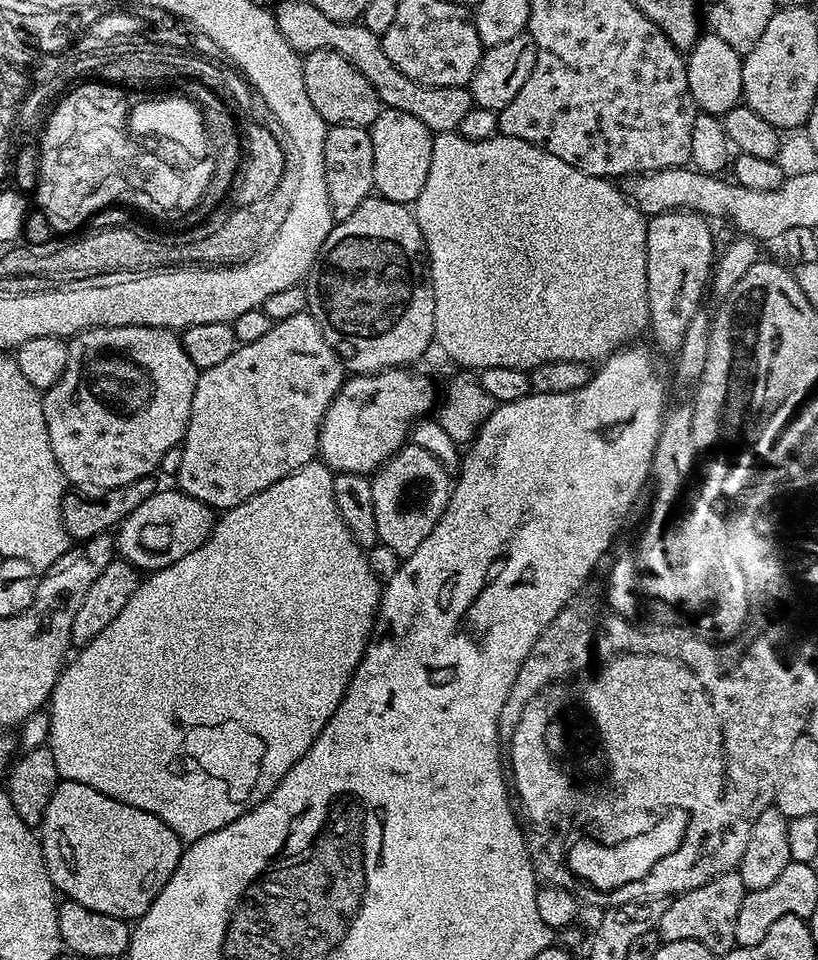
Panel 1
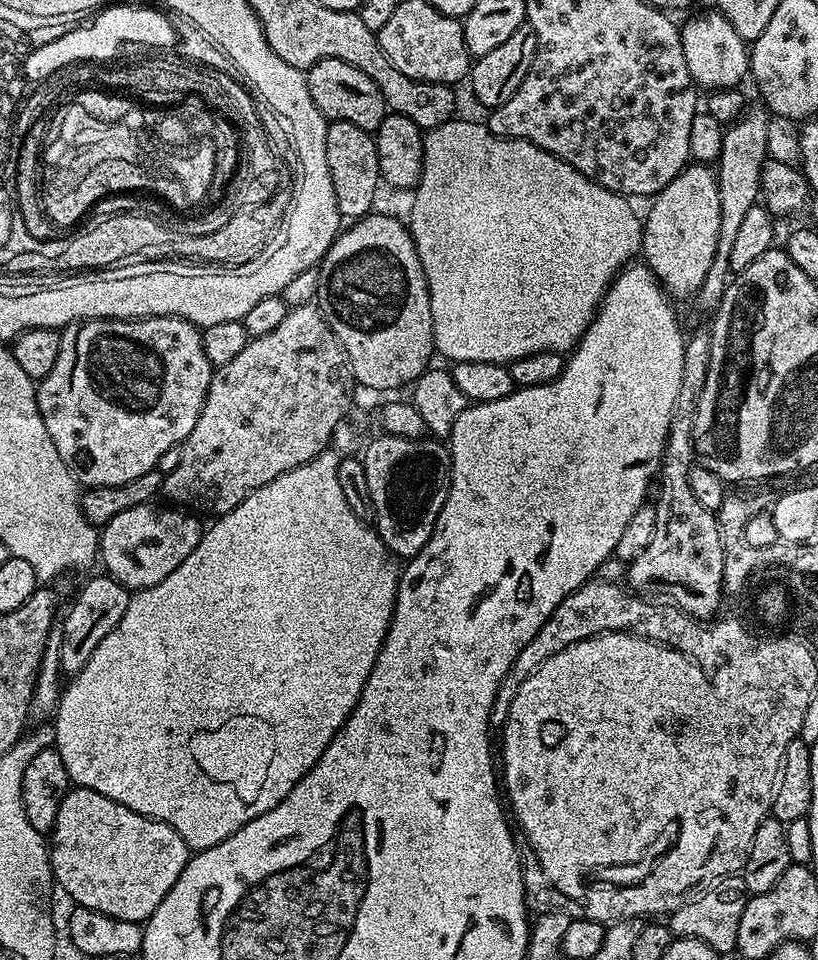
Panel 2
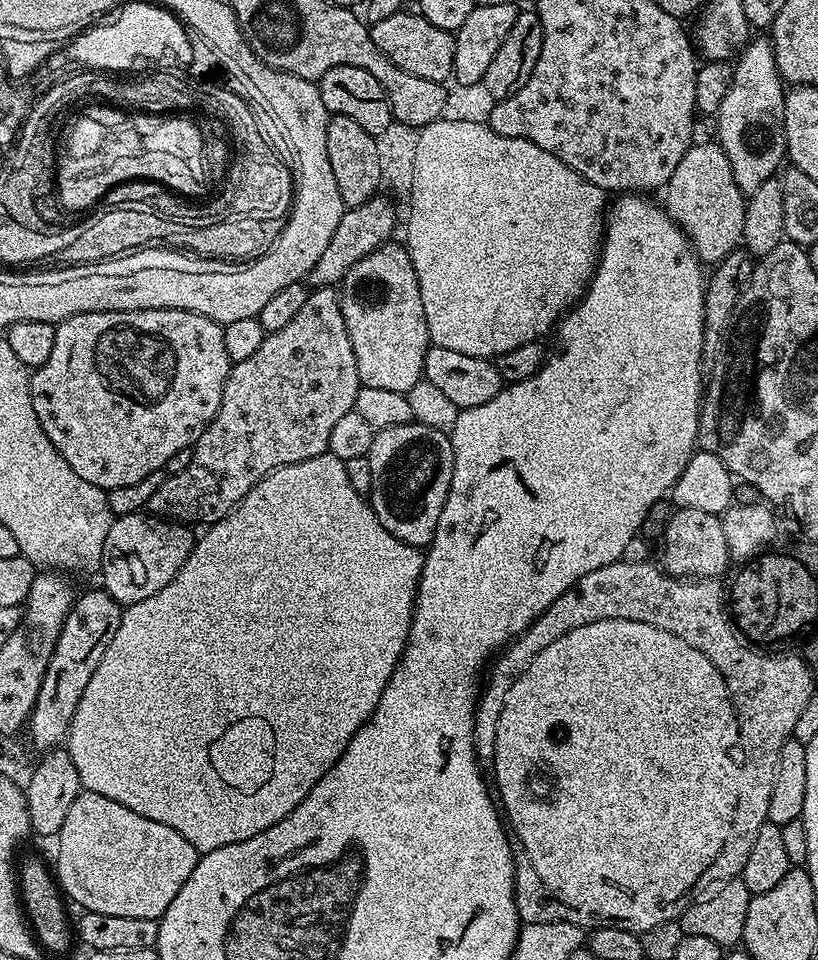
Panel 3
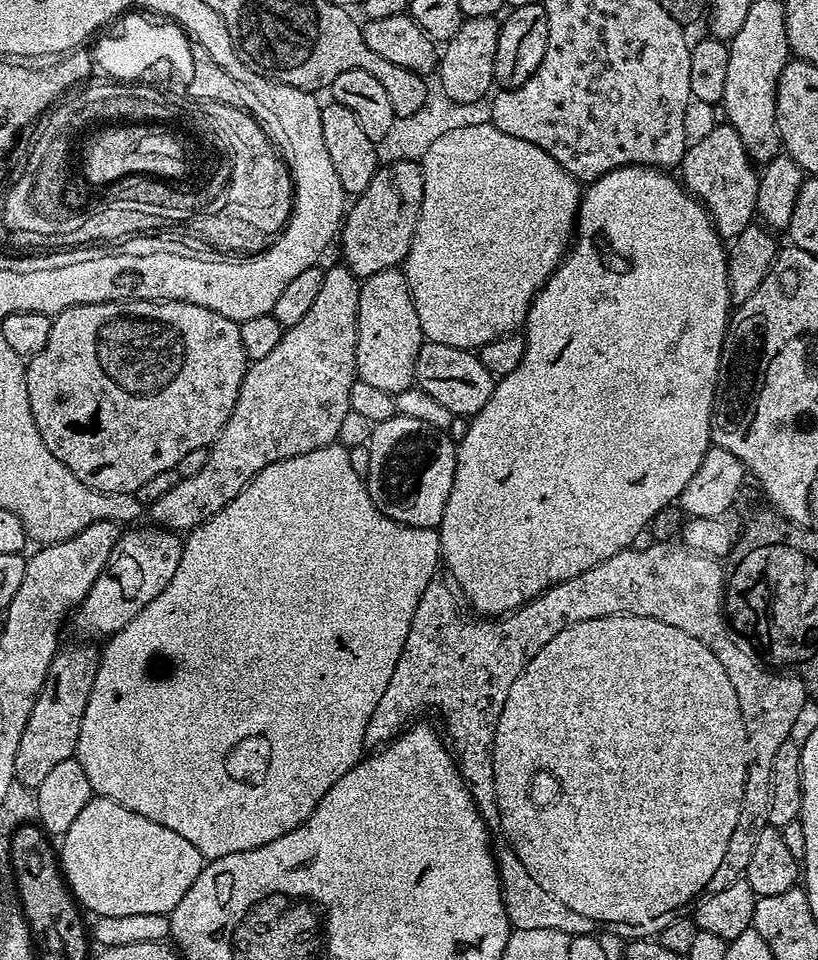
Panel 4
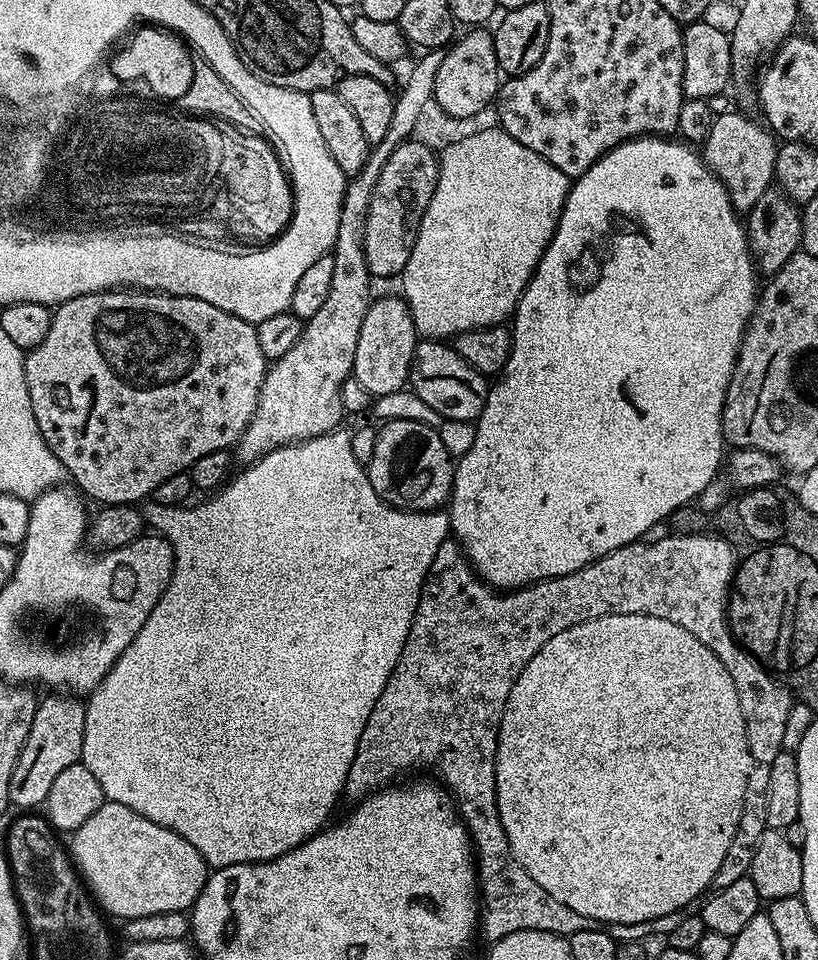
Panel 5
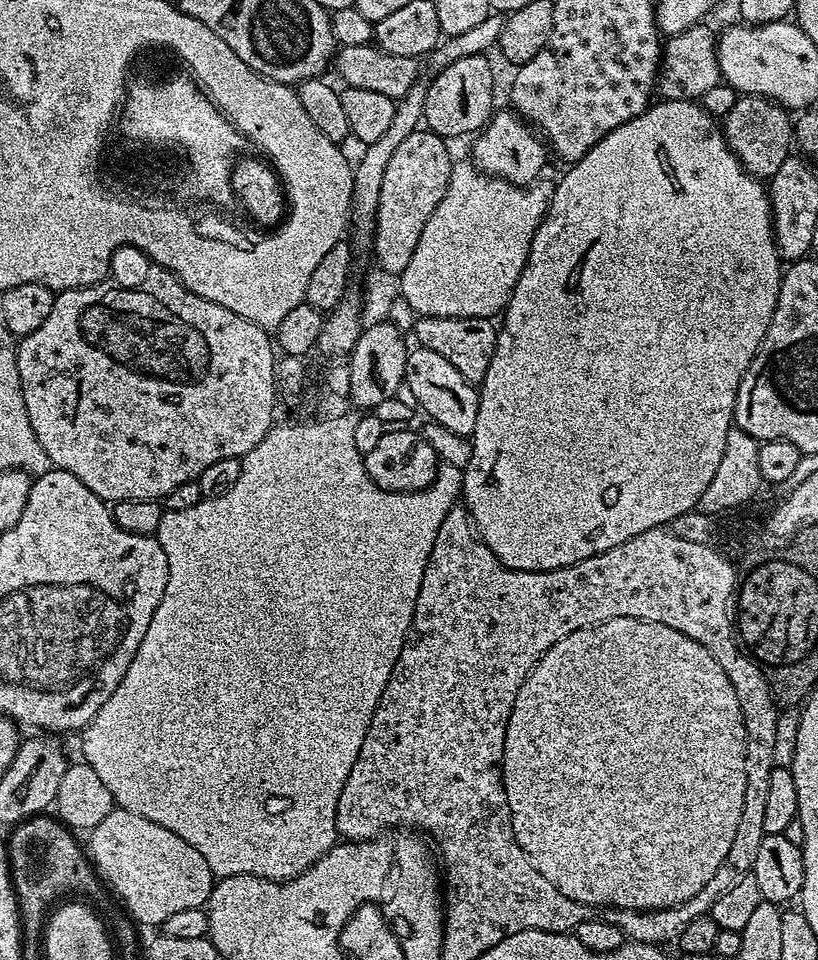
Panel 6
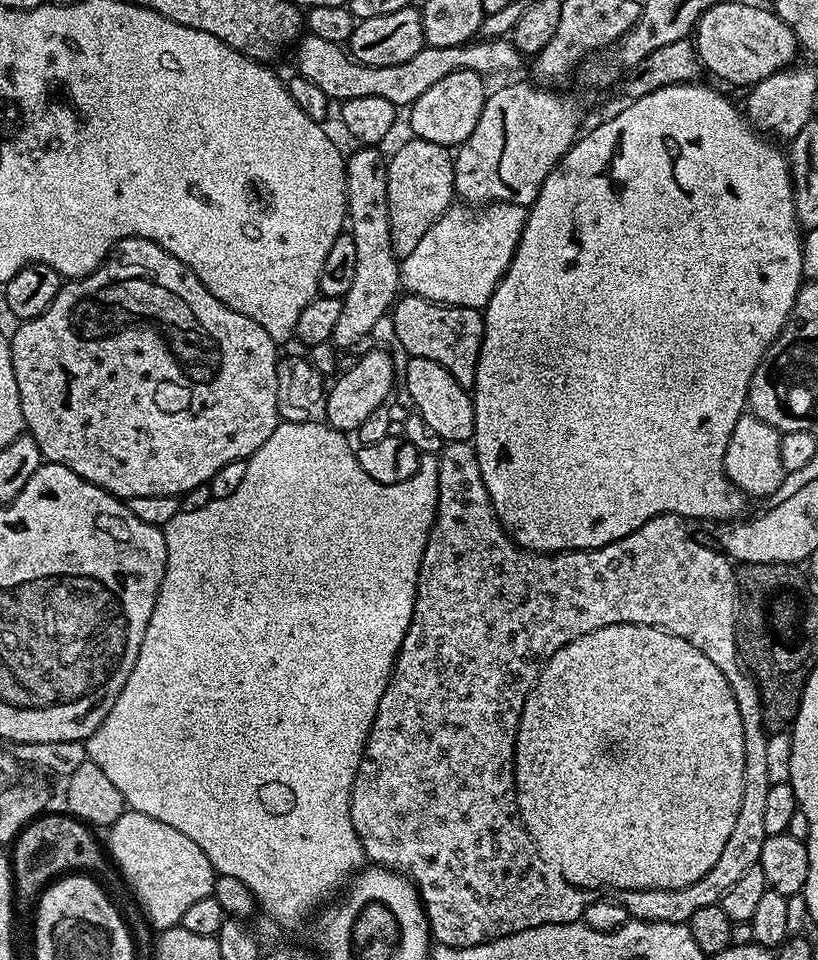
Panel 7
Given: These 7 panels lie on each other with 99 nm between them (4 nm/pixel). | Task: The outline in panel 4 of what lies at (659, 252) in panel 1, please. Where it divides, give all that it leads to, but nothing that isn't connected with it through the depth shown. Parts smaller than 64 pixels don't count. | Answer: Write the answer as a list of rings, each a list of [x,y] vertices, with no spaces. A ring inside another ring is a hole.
[[[720,122],[717,128],[710,129],[701,140],[693,139],[689,143],[678,165],[678,176],[684,187],[708,209],[716,233],[725,241],[735,240],[738,234],[742,234],[742,230],[746,230],[746,226],[750,226],[757,219],[756,203],[760,177],[754,167],[754,161],[748,157],[742,146],[742,138],[738,138],[738,130],[731,128],[727,122]]]

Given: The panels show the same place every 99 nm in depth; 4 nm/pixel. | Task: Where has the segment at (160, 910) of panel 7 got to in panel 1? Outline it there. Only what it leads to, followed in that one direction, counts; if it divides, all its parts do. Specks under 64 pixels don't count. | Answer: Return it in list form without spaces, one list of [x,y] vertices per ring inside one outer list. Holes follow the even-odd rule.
[[[61,780],[60,785],[54,790],[54,794],[50,798],[50,806],[46,806],[46,814],[38,829],[38,835],[40,847],[44,849],[46,870],[52,879],[53,888],[61,897],[86,906],[86,910],[98,910],[98,914],[110,914],[114,918],[122,918],[129,922],[139,920],[142,914],[146,914],[150,902],[154,902],[154,898],[158,898],[162,886],[166,886],[170,874],[174,874],[182,851],[182,842],[178,838],[178,834],[174,834],[174,830],[170,830],[170,826],[166,826],[166,822],[162,822],[154,814],[146,814],[146,810],[126,806],[126,802],[118,802],[106,794],[98,794],[98,790],[92,789],[91,786],[82,786],[82,782],[70,782],[69,780]]]

